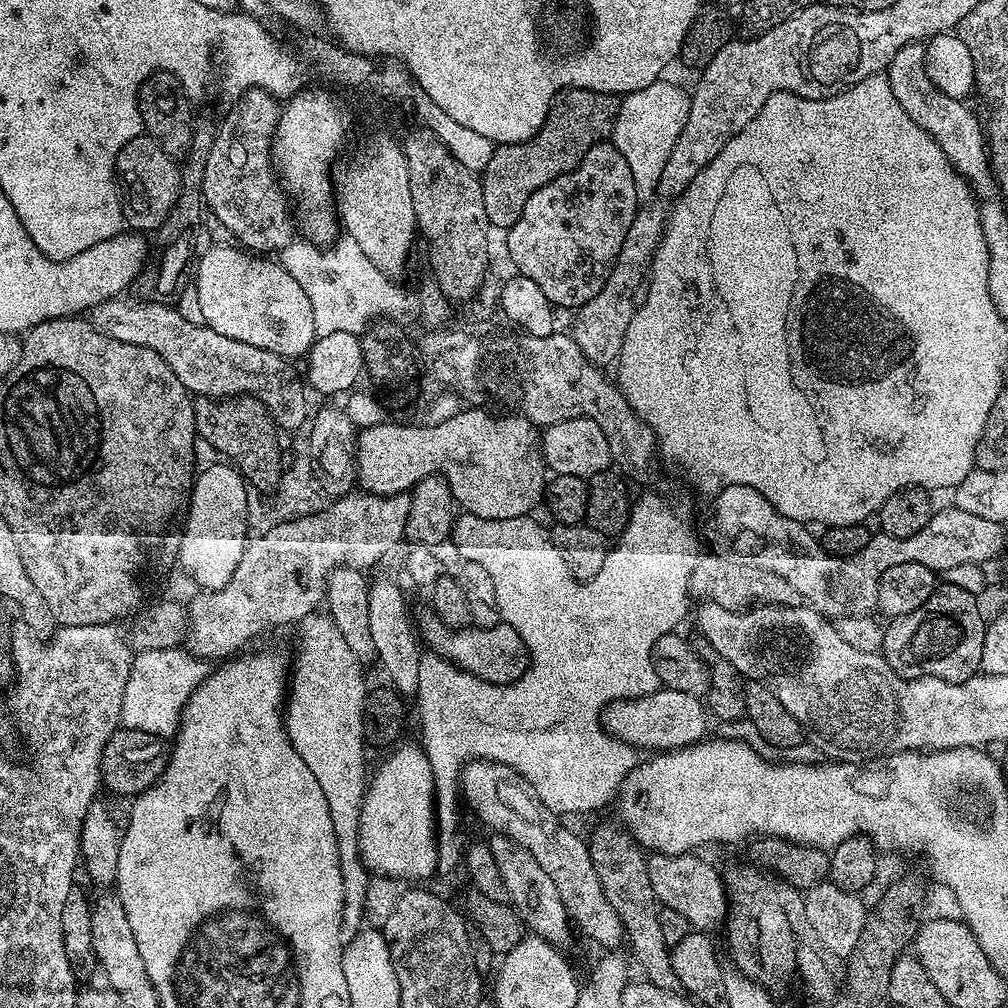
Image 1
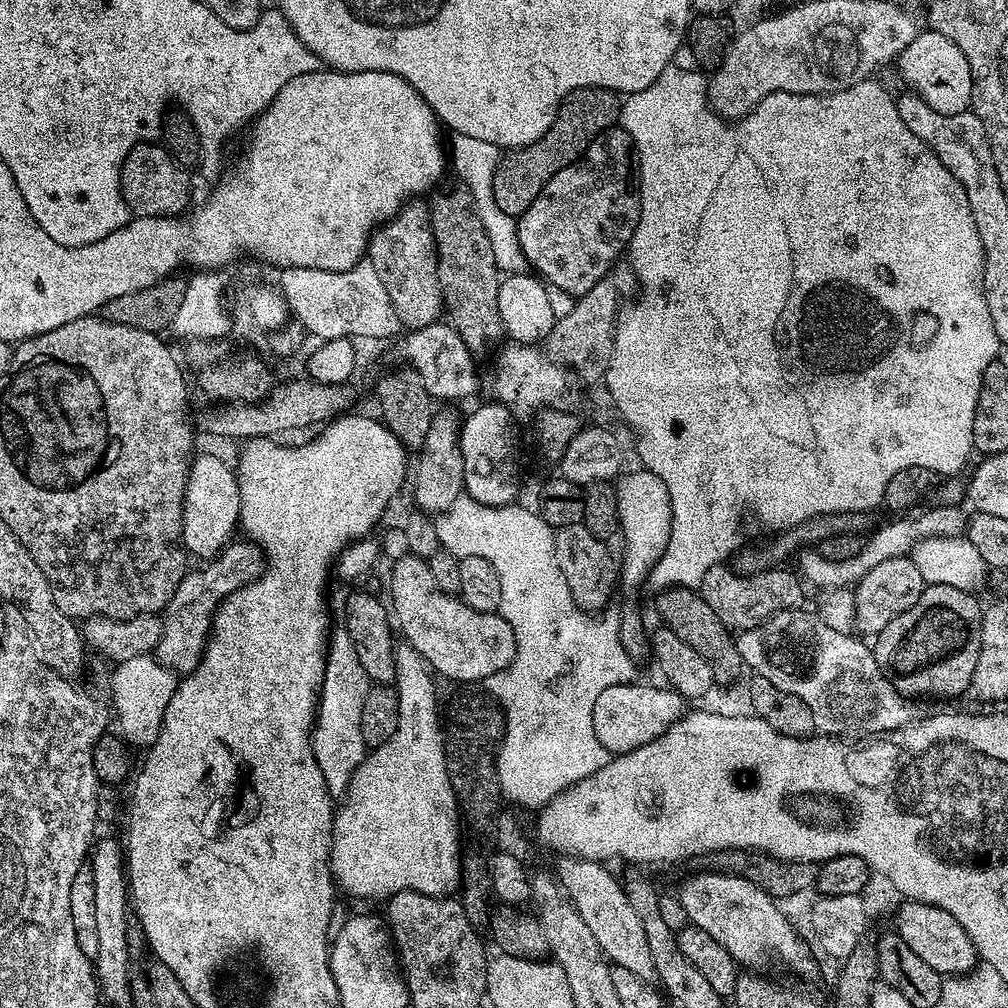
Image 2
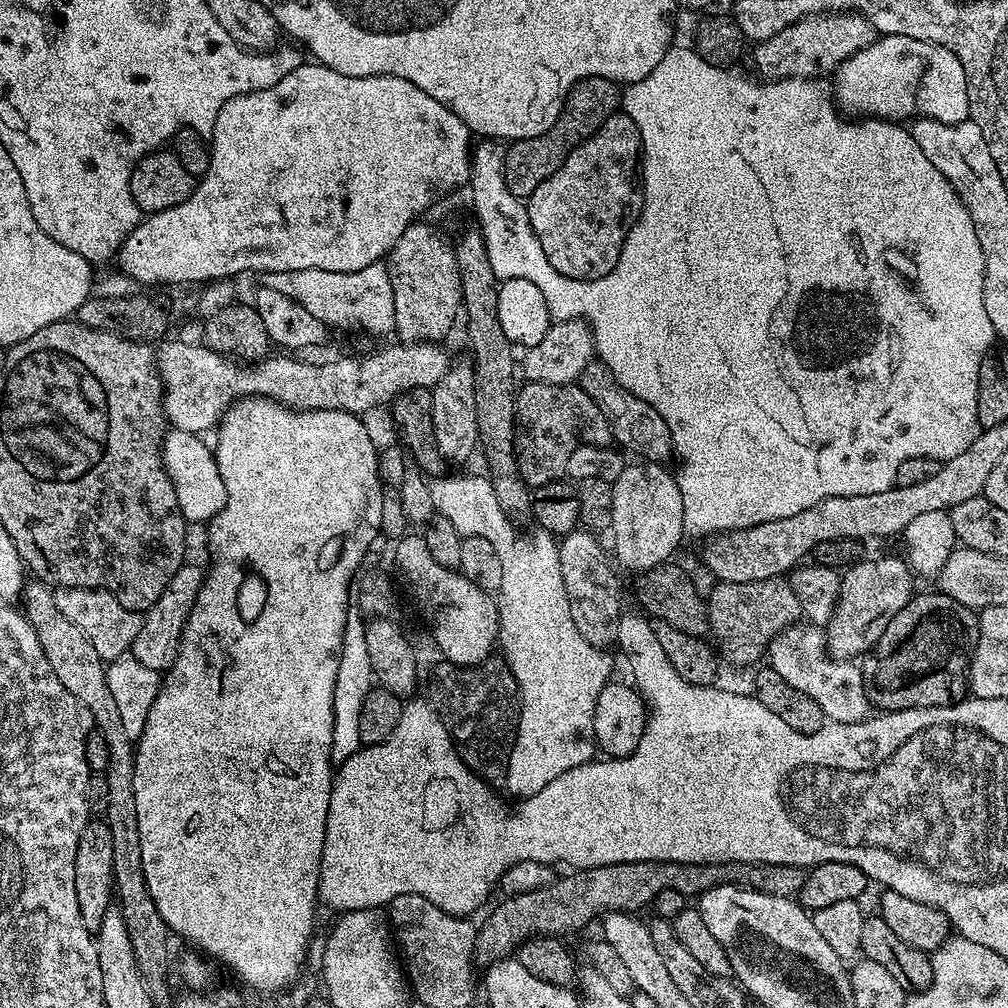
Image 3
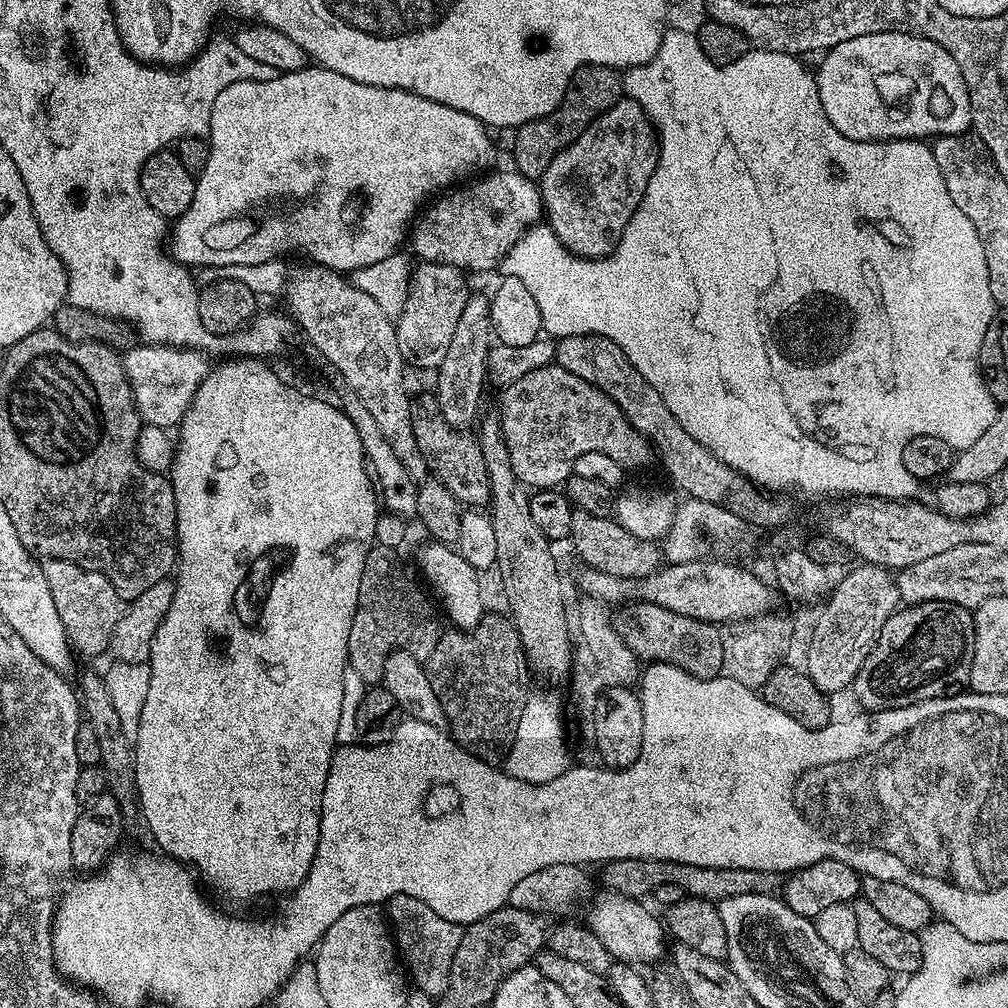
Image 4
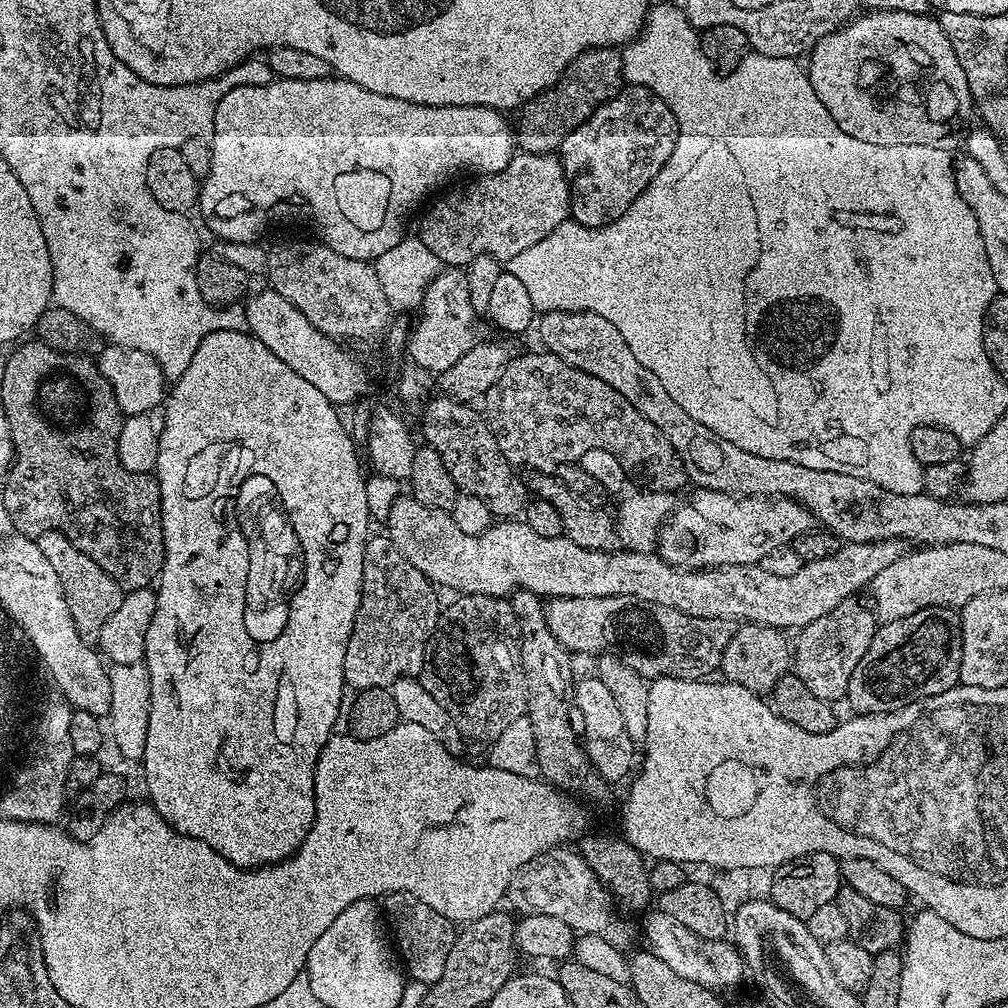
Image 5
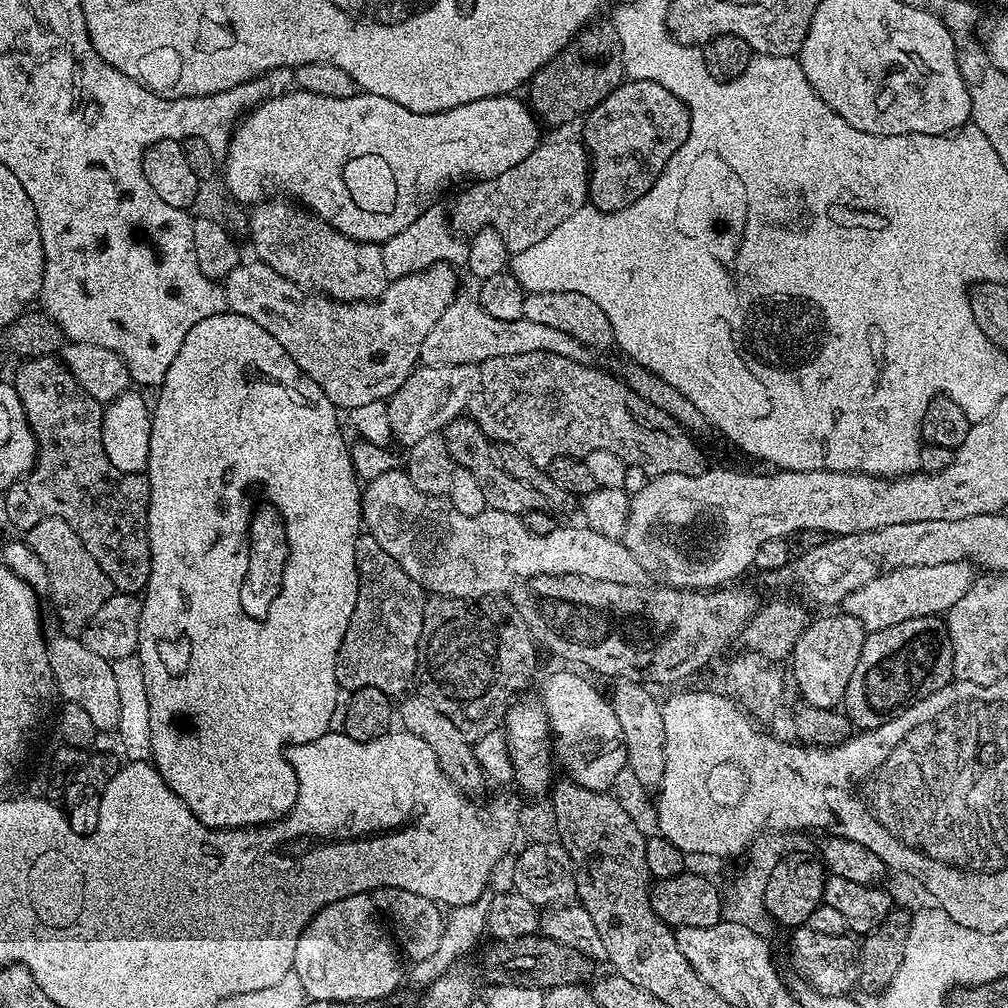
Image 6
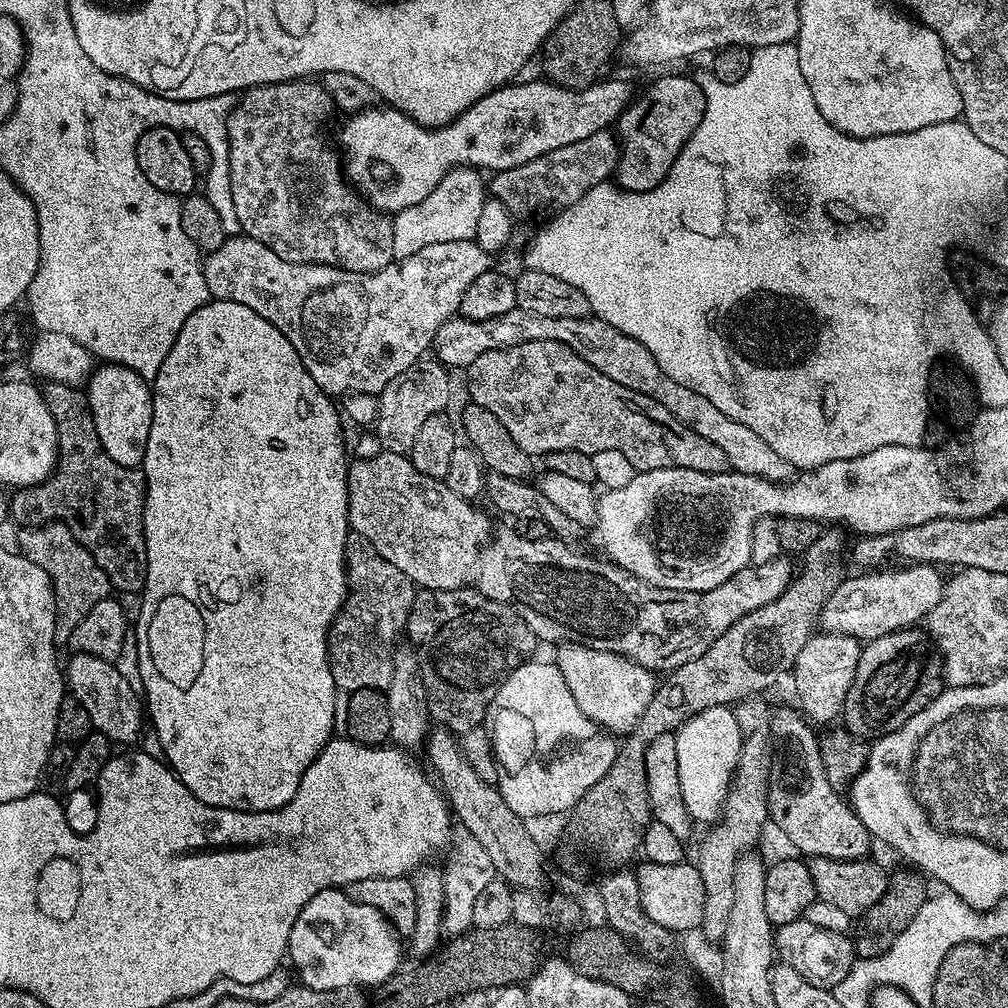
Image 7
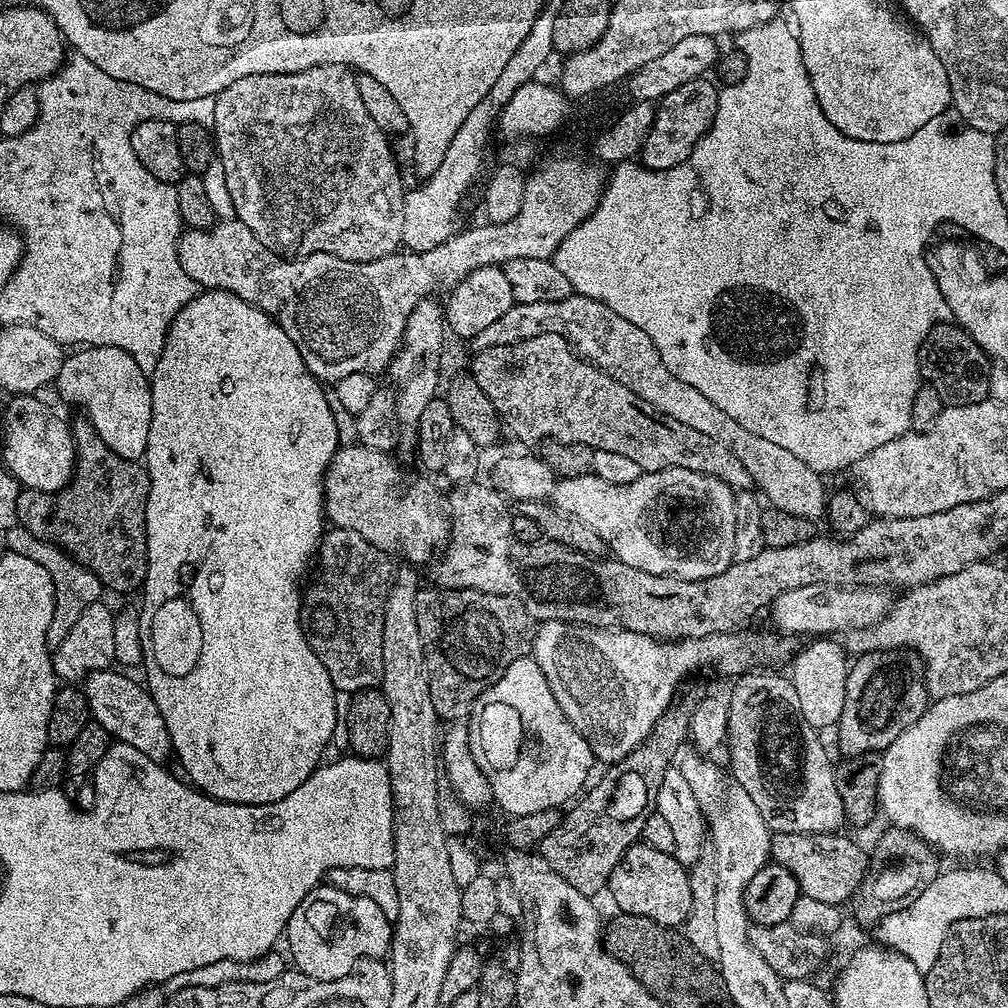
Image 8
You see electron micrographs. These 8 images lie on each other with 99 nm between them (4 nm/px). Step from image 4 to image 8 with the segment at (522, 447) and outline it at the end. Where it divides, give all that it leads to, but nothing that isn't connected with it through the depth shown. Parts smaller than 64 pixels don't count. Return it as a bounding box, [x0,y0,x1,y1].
[471,334,753,490]

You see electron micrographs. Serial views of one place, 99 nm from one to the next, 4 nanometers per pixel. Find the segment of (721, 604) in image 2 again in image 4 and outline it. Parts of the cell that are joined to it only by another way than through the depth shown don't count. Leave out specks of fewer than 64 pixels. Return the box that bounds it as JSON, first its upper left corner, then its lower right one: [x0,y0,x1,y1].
[722,610,796,690]

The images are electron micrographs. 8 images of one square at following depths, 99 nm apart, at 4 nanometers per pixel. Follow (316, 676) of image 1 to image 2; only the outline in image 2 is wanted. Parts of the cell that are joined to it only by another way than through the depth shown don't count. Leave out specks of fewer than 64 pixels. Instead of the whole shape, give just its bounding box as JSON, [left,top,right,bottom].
[312,626,370,798]

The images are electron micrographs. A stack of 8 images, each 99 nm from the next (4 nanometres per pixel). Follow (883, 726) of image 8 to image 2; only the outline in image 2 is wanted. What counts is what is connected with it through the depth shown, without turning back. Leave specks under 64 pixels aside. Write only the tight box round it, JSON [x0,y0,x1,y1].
[871,585,984,698]

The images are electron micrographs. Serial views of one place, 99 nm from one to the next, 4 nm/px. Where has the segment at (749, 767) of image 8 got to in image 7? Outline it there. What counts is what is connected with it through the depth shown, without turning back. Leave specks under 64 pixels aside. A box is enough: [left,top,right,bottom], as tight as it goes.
[768,708,874,860]

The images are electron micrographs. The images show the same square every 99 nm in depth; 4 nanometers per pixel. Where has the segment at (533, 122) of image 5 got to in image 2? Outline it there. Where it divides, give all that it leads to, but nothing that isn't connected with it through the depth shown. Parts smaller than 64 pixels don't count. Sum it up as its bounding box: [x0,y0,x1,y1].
[494,88,622,218]

